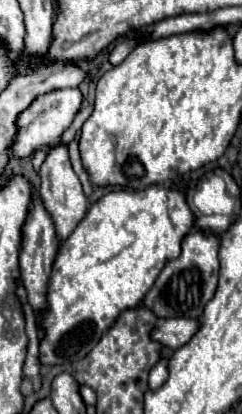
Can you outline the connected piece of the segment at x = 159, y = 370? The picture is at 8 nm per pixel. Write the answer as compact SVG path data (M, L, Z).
M160 359L150 371L150 389L158 389L166 381L166 371L168 371L168 359Z

